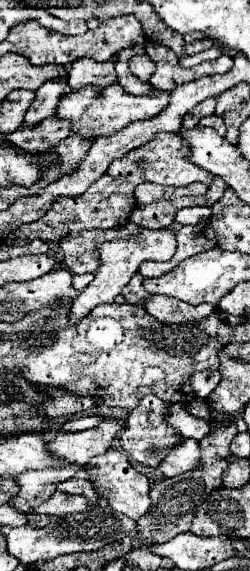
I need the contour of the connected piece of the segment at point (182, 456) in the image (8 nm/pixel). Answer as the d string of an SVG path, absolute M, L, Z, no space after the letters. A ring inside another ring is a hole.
M187 438L185 442L181 442L179 446L175 446L167 452L167 458L163 460L159 470L161 470L163 478L173 478L173 476L179 476L183 472L195 470L199 464L201 464L199 444L195 440Z

